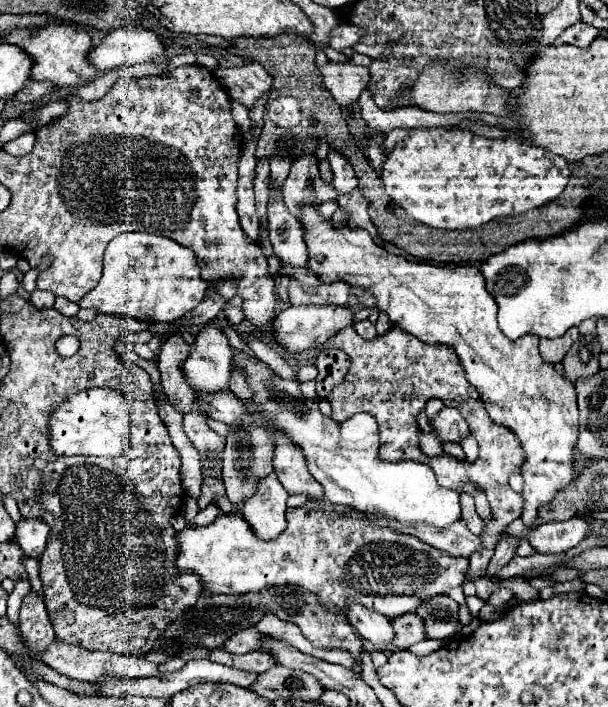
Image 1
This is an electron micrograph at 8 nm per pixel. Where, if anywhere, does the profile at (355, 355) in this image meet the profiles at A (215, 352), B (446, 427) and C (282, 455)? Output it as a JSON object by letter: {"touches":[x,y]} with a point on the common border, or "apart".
{"A":"apart","B":{"touches":[462,416]},"C":"apart"}

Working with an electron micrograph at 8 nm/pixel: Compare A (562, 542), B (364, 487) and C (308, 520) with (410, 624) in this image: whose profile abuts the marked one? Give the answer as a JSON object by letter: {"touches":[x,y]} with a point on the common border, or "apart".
{"A":"apart","B":"apart","C":{"touches":[403,613]}}

